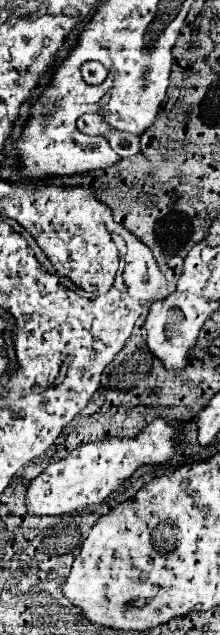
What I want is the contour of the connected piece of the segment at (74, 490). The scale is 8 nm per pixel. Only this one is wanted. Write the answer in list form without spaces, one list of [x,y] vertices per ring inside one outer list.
[[[158,418],[152,424],[146,426],[146,430],[142,434],[138,434],[136,438],[110,438],[104,442],[94,442],[94,444],[84,444],[78,446],[76,450],[72,450],[64,460],[50,464],[38,478],[34,478],[28,486],[28,496],[26,496],[26,506],[28,512],[32,514],[48,514],[48,516],[58,516],[58,514],[66,514],[72,510],[84,510],[86,506],[94,506],[100,504],[108,494],[112,494],[114,490],[118,490],[118,486],[132,476],[132,472],[144,464],[164,464],[172,458],[172,454],[176,452],[176,440],[174,436],[178,434],[178,428],[168,424],[166,420]]]

